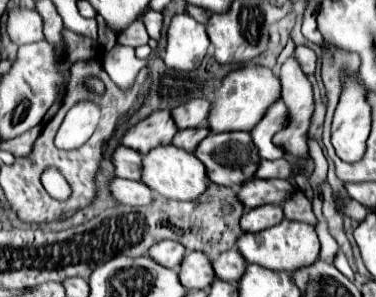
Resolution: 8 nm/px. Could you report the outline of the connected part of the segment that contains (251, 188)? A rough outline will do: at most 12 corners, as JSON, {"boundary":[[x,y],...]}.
{"boundary":[[251,178],[237,198],[247,210],[281,204],[293,192],[287,180]]}

